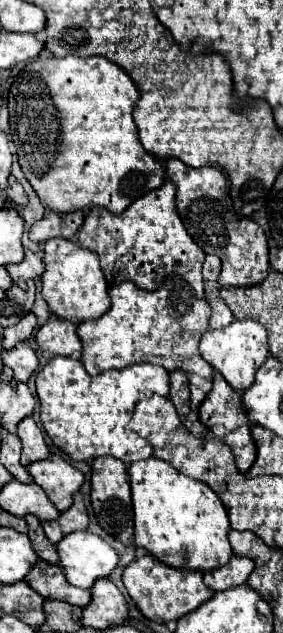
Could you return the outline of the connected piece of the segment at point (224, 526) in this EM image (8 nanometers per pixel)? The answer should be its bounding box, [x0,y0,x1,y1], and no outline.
[128,457,232,571]

